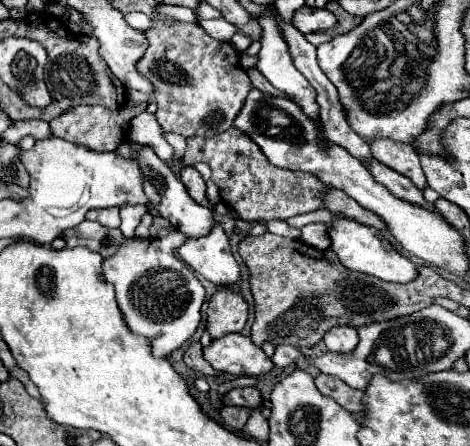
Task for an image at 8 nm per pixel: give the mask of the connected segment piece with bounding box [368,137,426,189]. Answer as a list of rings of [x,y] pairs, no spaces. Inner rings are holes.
[[[380,137],[376,141],[370,141],[368,145],[380,163],[388,165],[390,169],[396,169],[398,173],[404,173],[408,179],[412,179],[412,183],[418,189],[426,187],[426,177],[420,169],[420,159],[412,149],[412,145],[404,145],[400,141],[380,139]]]

